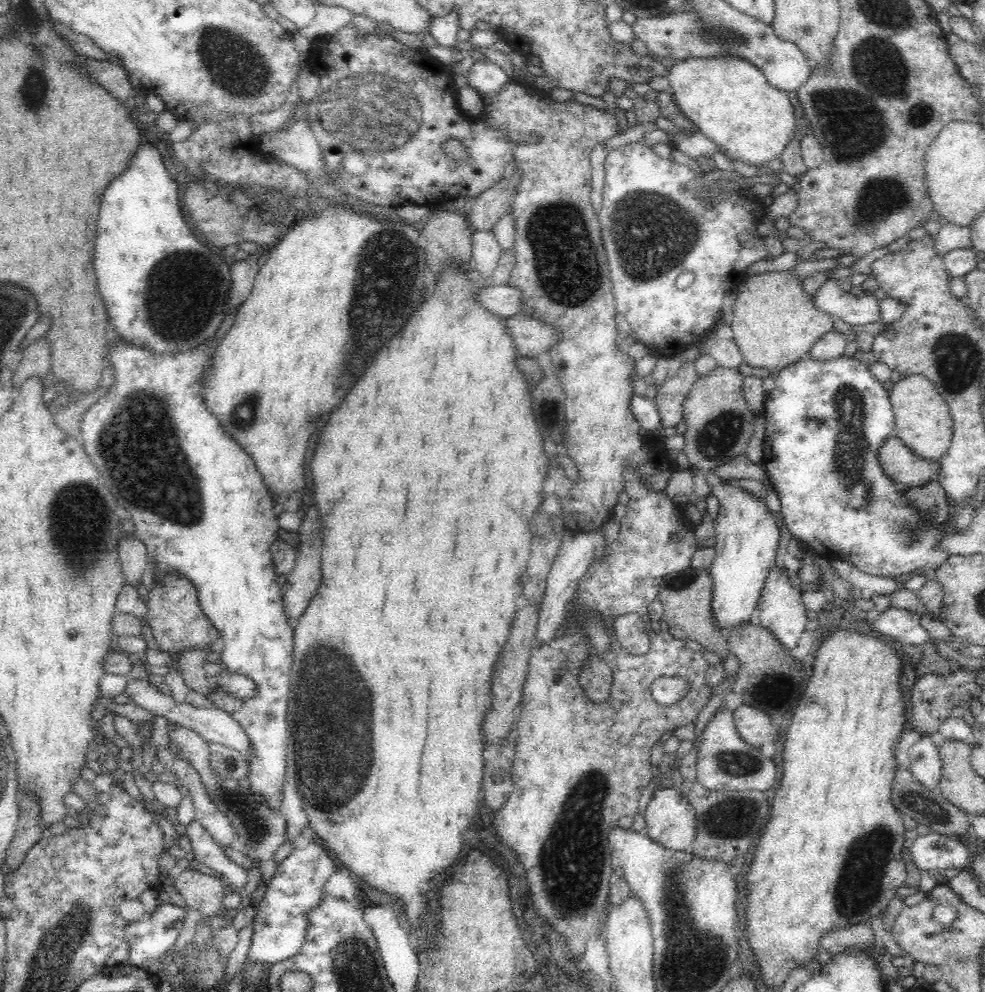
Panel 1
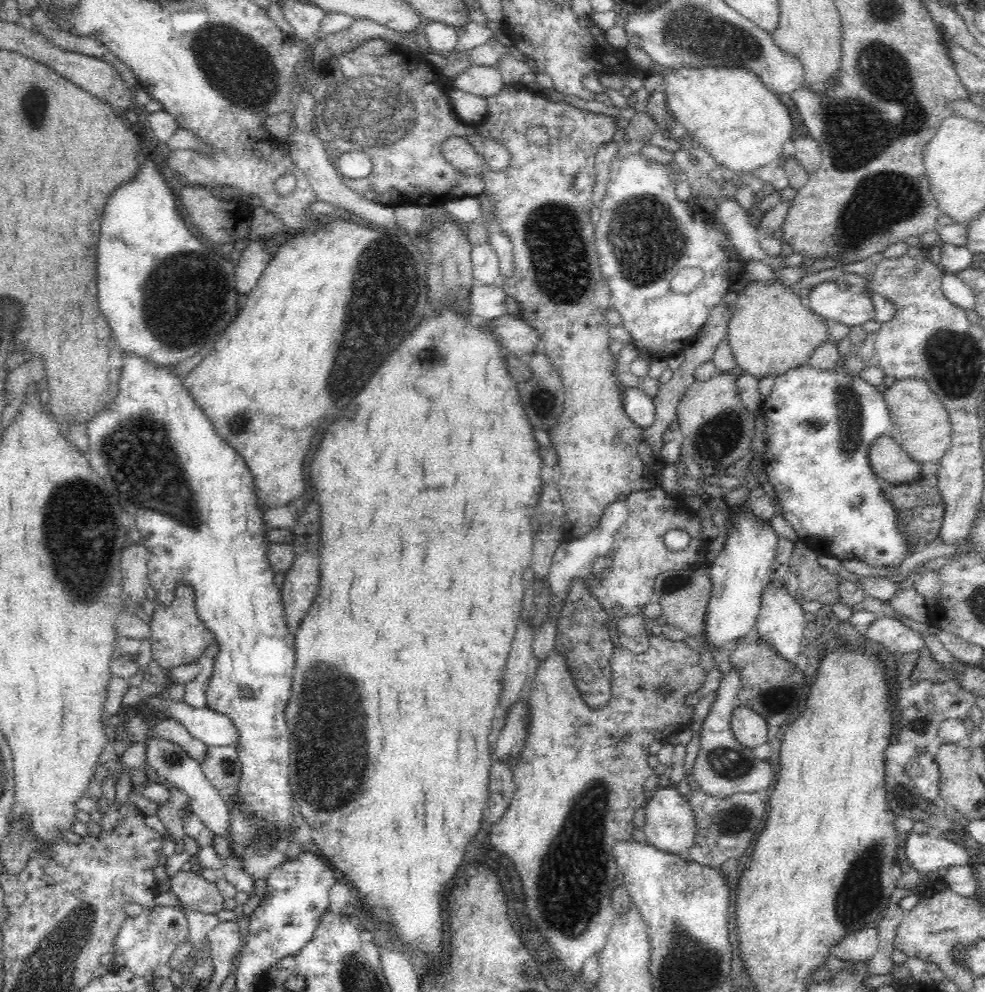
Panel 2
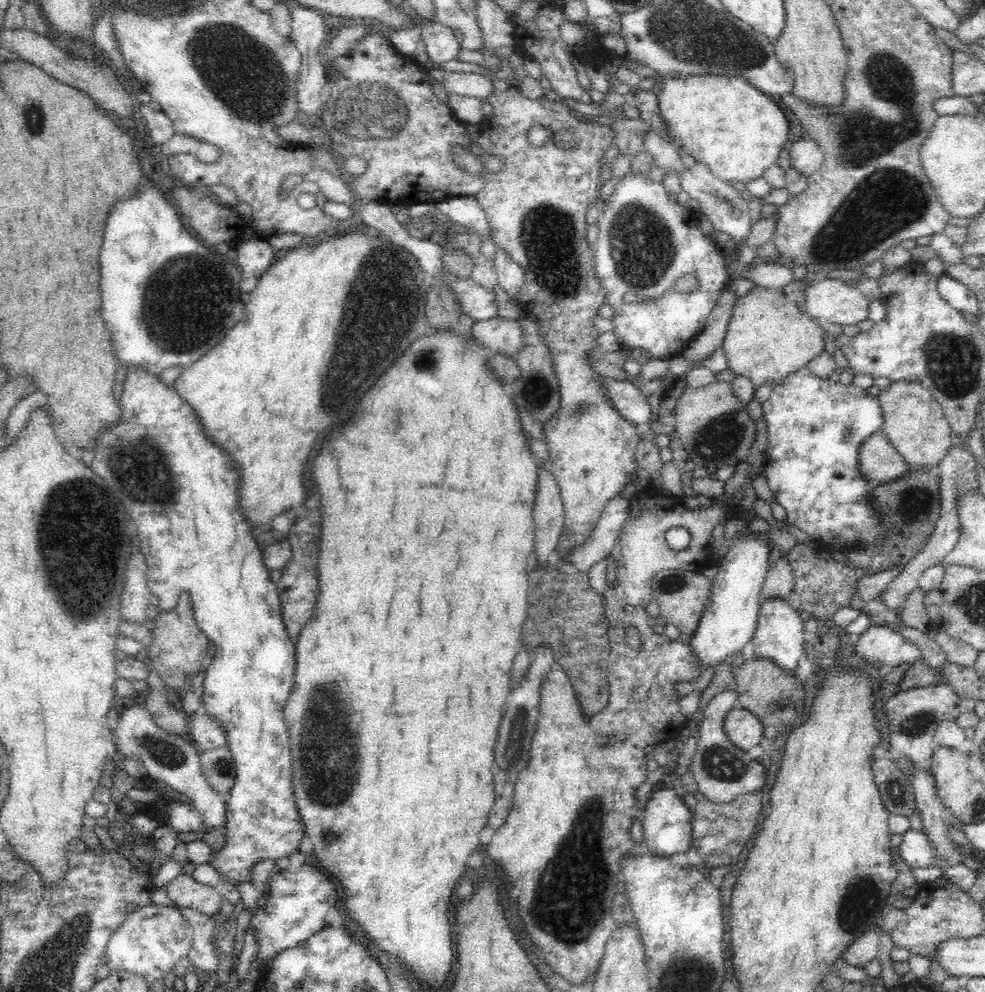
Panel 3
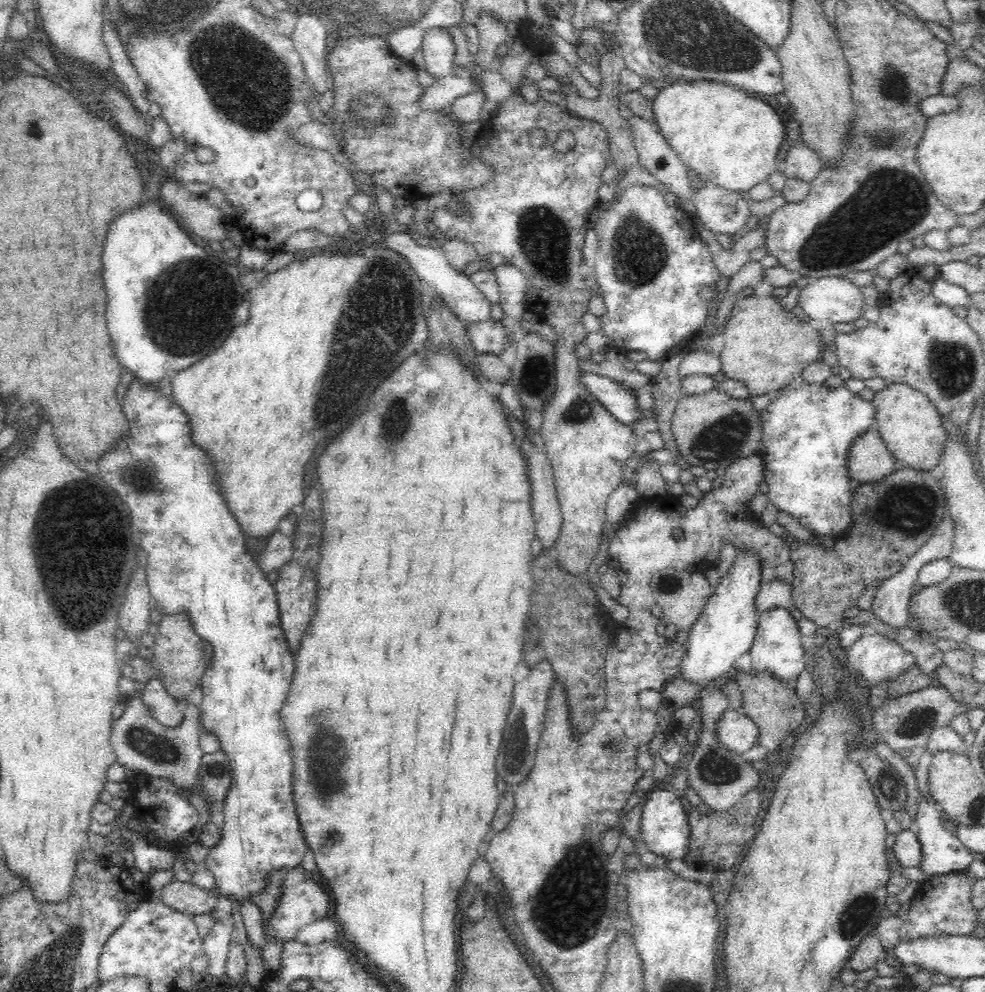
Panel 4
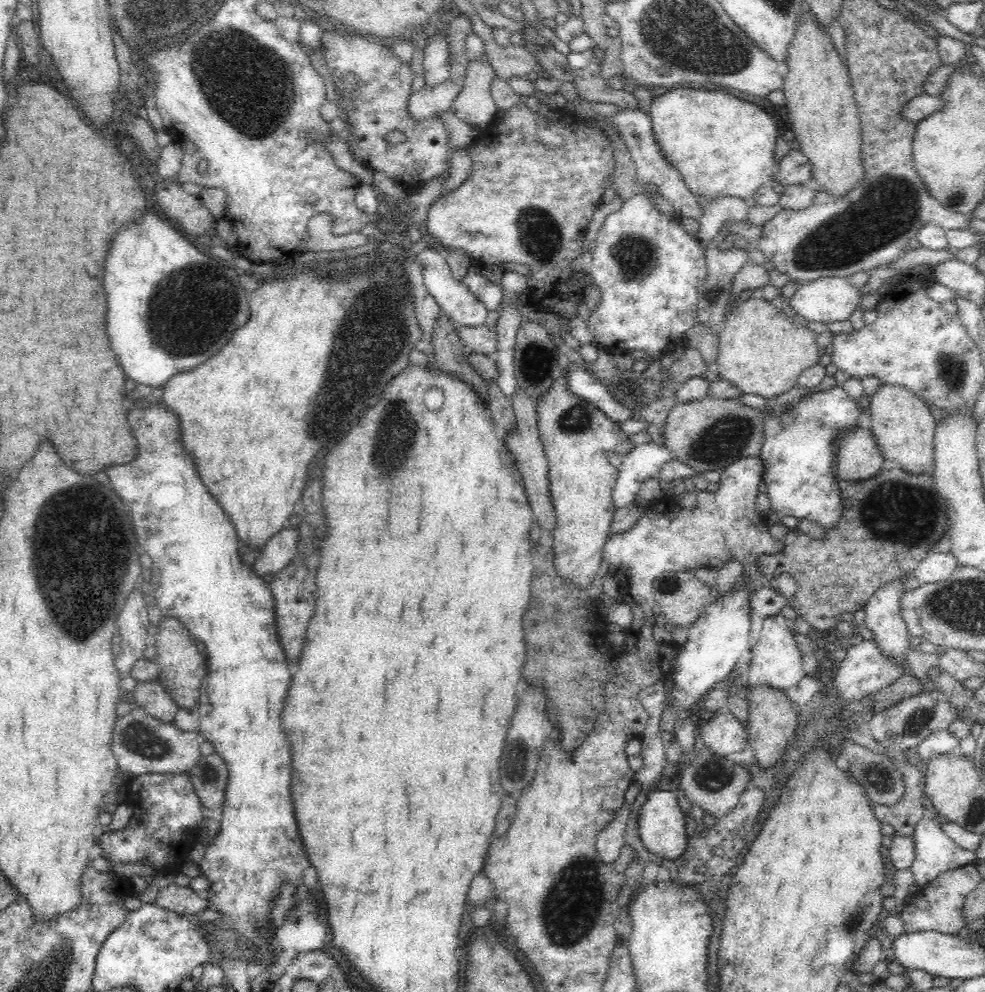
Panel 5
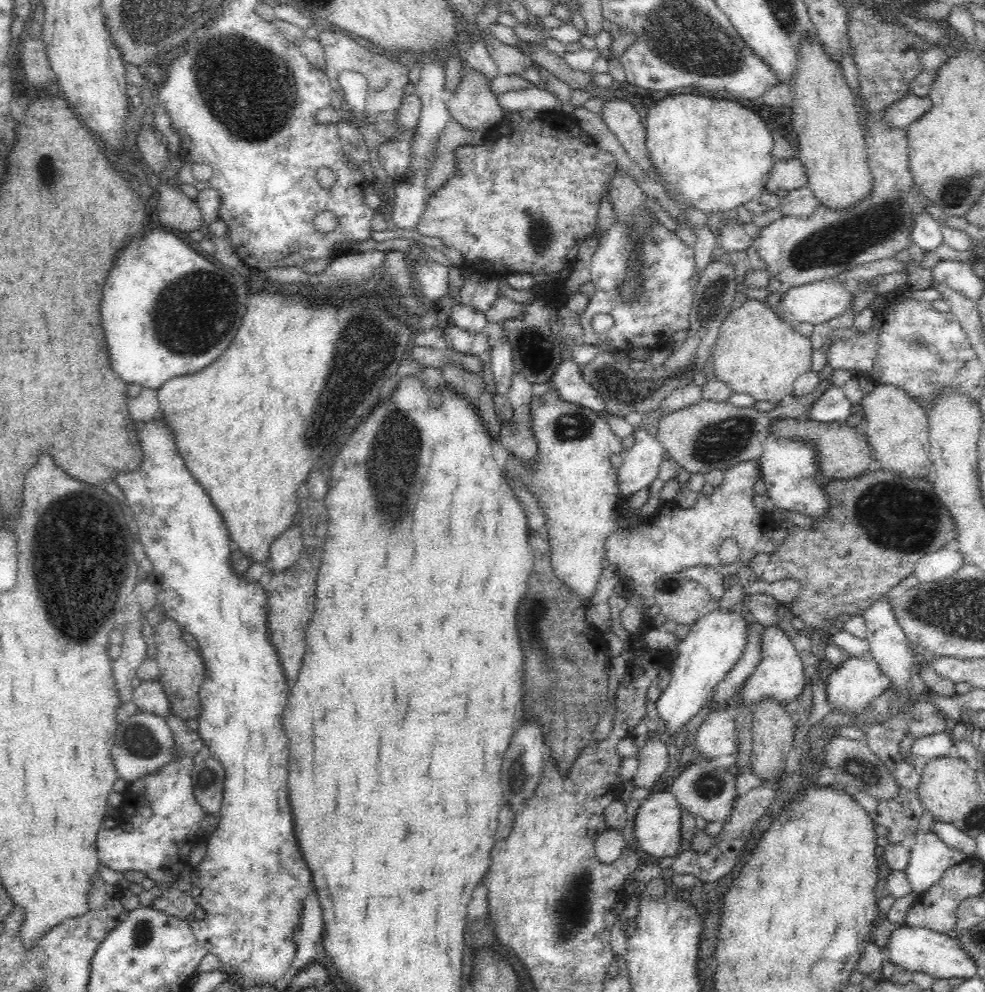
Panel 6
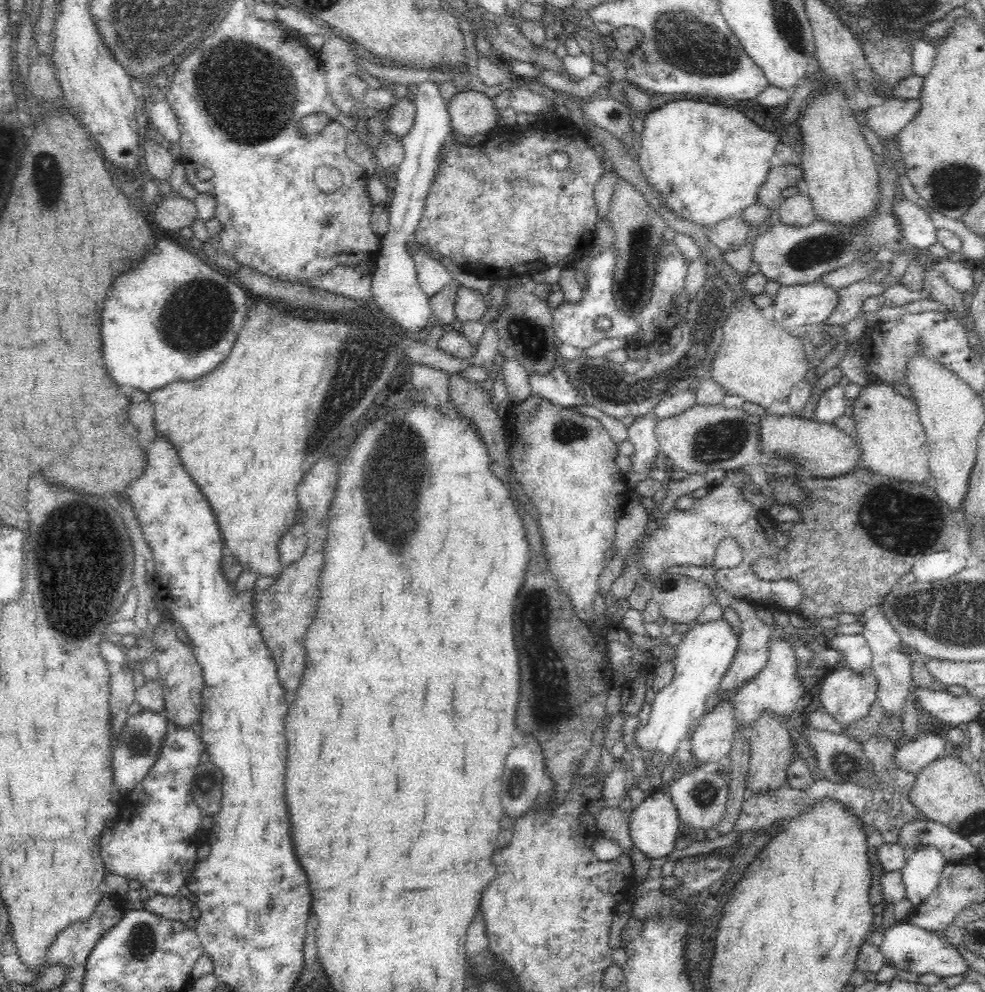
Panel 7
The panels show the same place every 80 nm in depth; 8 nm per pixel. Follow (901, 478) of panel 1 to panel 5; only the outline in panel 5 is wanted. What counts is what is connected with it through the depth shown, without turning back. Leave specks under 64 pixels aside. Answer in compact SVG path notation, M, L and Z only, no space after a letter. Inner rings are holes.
M852 426L838 432L834 440L834 473L844 481L858 481L876 476L884 457L876 446L871 429Z

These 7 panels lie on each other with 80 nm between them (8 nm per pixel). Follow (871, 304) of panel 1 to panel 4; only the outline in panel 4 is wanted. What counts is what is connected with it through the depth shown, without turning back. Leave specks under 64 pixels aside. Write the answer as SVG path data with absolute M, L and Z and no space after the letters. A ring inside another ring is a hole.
M823 277L802 288L798 305L815 324L852 323L865 311L860 290L844 277Z

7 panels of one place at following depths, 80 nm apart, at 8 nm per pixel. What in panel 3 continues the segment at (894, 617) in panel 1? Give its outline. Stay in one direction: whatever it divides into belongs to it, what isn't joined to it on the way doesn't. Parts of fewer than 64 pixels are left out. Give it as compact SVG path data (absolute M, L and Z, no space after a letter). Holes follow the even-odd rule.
M877 623L857 638L854 653L870 666L888 666L891 670L921 658L920 649L916 645L904 641L898 631Z

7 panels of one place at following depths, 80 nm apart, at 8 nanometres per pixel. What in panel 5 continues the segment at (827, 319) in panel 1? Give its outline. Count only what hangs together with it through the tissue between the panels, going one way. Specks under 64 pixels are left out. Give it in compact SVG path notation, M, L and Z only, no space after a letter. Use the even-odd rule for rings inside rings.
M750 298L732 305L718 335L716 358L720 380L730 382L741 394L774 398L796 387L799 375L818 363L824 350L816 345L809 327L795 325L764 299Z

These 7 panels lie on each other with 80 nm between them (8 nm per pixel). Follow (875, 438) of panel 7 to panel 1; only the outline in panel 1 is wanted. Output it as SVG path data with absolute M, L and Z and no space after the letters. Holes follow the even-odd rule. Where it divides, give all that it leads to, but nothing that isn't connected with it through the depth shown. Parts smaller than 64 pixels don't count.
M910 376L896 382L890 392L888 392L888 396L895 420L893 436L900 438L906 447L913 453L916 453L916 456L926 460L938 461L951 445L953 422L948 404L946 404L946 401L940 396L940 393L934 389L932 382L924 376Z

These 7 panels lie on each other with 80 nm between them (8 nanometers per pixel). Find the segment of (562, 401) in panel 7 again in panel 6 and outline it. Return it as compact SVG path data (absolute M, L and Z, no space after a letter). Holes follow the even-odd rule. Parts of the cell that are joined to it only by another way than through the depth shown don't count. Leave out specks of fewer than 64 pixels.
M566 357L558 365L554 375L548 382L551 387L550 390L558 392L558 397L564 402L595 410L602 415L608 414L604 401L596 397L598 396L596 390L593 390L592 386L584 382L584 378L581 377L582 374L581 370L578 369L578 365Z

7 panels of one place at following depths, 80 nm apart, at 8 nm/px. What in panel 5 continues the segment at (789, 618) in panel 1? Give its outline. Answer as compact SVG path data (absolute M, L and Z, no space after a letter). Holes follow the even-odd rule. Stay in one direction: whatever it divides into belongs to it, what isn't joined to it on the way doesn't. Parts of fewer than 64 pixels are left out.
M781 613L767 618L757 643L750 647L751 661L749 662L747 689L755 689L766 685L778 691L789 692L796 688L807 674L802 669L802 653L792 637L792 623Z

